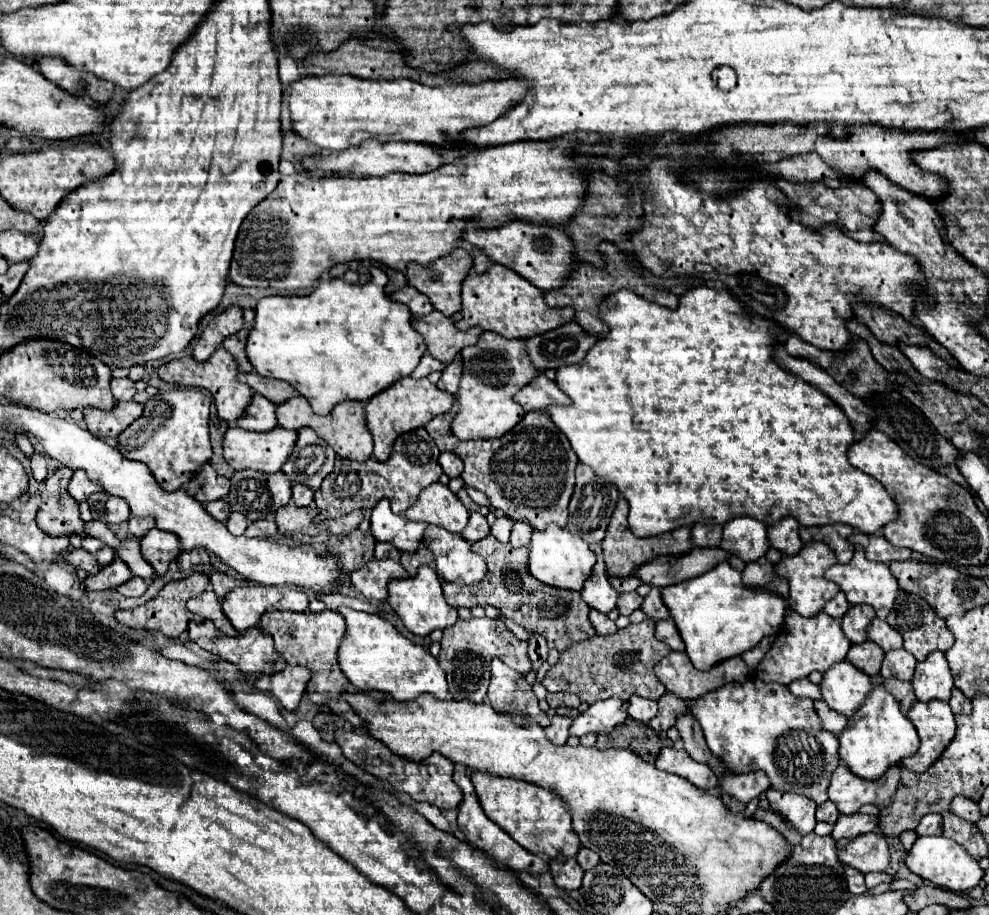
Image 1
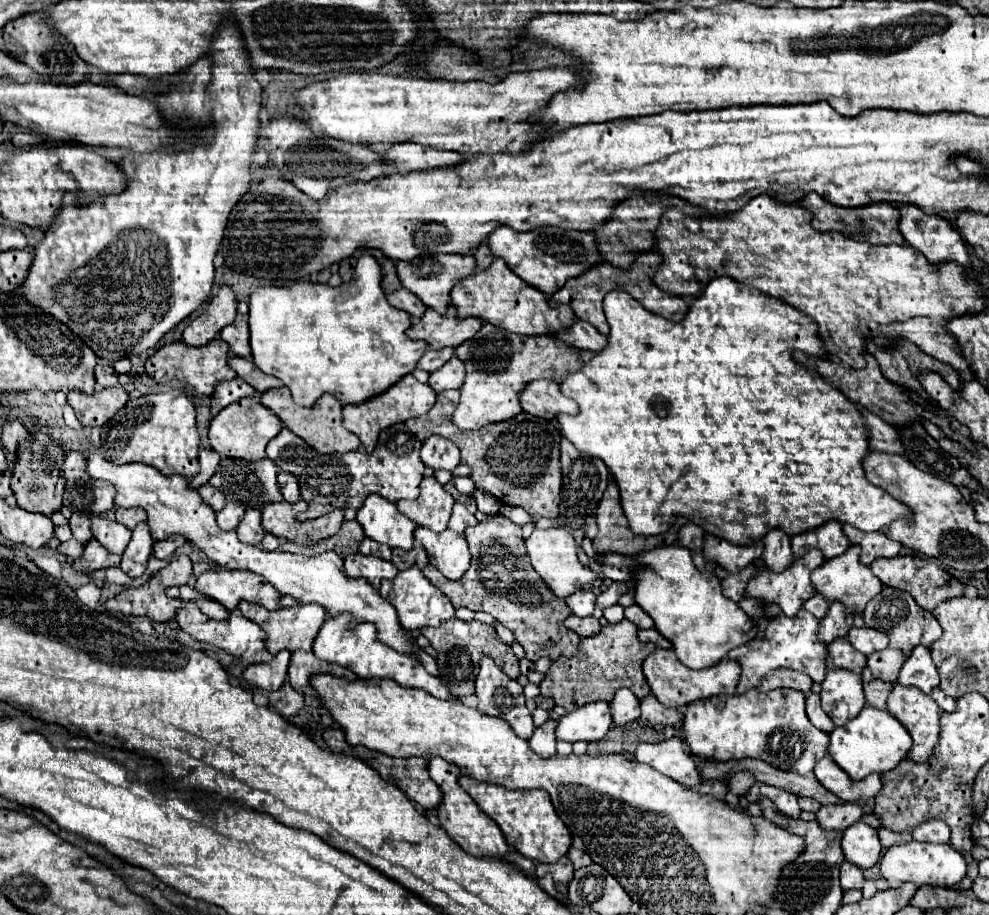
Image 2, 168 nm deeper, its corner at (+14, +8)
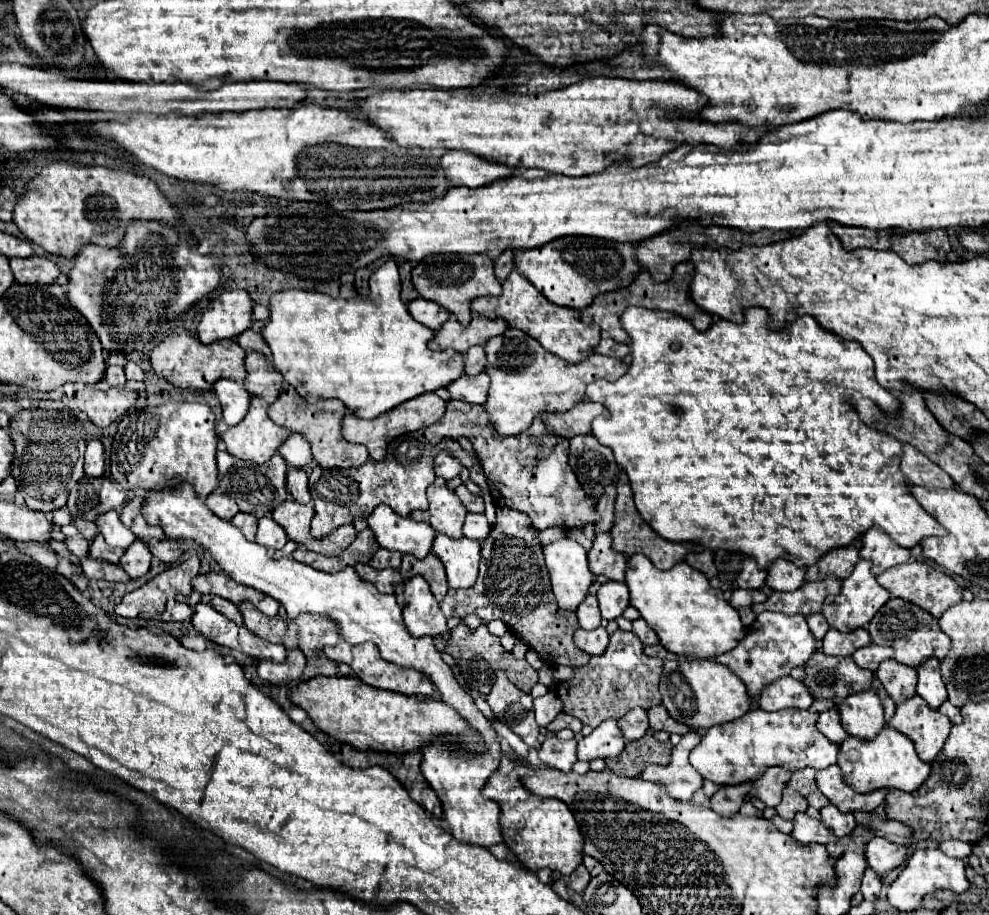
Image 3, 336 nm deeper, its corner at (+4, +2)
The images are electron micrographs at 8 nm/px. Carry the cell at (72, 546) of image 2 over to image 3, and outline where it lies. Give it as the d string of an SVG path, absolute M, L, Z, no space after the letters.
M78 534L78 536L72 536L72 538L66 538L66 546L68 546L70 554L78 556L80 560L82 560L82 558L88 558L90 542L88 542L88 540L86 540L82 534Z

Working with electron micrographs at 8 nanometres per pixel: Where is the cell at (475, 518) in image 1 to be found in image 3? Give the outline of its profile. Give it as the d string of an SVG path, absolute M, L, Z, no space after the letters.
M468 512L464 522L464 536L472 540L484 540L488 534L490 534L490 524L486 522L486 516Z

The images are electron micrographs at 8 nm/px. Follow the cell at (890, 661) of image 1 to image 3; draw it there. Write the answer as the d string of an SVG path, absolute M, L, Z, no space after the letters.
M894 658L884 660L876 670L876 676L896 704L916 694L916 670L896 662Z

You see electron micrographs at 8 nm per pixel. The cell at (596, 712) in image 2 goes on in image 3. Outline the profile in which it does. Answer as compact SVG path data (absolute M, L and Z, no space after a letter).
M604 720L578 742L578 760L594 760L618 756L626 746L622 730L616 720Z

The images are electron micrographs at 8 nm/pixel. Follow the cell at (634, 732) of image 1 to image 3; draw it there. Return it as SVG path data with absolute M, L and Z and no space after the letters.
M648 732L644 738L628 742L622 754L618 754L616 758L606 758L604 762L606 768L612 770L614 774L640 776L648 764L666 764L670 758L670 750L672 750L670 742L660 742Z

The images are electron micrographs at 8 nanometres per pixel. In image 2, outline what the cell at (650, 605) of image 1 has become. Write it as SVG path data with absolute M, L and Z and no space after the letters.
M632 604L632 606L628 606L624 610L624 618L634 622L638 628L654 628L654 620L640 606L636 606L636 604Z

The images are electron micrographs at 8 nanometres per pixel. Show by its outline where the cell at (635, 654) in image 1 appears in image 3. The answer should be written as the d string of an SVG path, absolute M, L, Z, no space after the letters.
M616 630L610 636L610 644L604 654L592 656L590 662L582 666L572 680L558 686L558 696L564 704L564 712L572 714L582 724L596 728L608 718L622 718L628 710L636 706L648 710L660 704L660 694L656 694L656 688L664 662L656 656L646 656L642 648L644 646L634 632Z

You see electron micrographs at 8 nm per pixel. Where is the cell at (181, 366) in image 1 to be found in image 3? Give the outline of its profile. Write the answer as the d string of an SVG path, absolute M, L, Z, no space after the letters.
M176 328L172 330L160 344L156 344L150 352L150 364L158 376L174 384L176 388L194 388L194 390L210 390L216 380L232 378L242 382L246 378L244 368L246 352L240 348L236 340L222 340L216 344L202 344L198 338L188 336L188 330Z

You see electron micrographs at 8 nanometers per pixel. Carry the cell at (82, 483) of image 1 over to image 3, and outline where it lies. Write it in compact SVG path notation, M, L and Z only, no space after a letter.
M92 438L86 446L86 476L102 476L104 474L104 446L98 438Z

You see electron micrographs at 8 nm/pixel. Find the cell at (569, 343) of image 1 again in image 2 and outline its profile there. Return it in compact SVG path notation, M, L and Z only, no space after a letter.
M576 320L570 330L558 332L554 338L562 340L574 348L590 350L590 352L600 352L602 348L606 348L606 340L608 340L598 330L594 330L592 324L586 324L584 320Z

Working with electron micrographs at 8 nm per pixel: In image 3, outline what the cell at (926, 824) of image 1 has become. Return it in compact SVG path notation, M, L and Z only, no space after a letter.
M944 840L938 846L946 856L954 856L954 858L968 858L972 854L972 846L960 840Z

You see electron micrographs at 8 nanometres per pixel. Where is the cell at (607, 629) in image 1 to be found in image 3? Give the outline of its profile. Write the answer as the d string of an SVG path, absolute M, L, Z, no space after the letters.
M598 626L594 630L578 628L574 632L574 644L592 656L598 656L608 646L608 632L604 626Z

